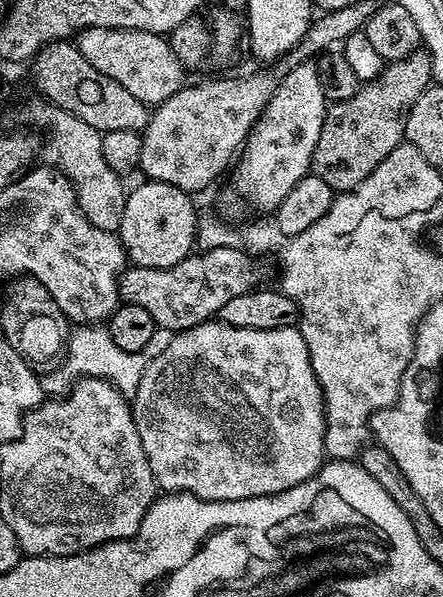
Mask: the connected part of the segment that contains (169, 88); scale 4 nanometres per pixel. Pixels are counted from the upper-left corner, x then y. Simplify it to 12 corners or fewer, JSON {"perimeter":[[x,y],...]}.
{"perimeter":[[89,27],[75,43],[146,106],[184,87],[160,33]]}

